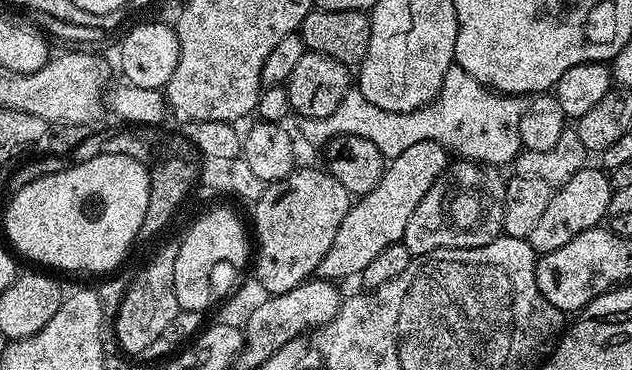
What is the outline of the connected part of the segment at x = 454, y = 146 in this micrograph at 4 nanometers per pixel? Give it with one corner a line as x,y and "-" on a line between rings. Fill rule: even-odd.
454,63
446,74
442,88
432,103
411,111
388,112
378,109
365,99
364,95
357,89
347,92
346,97
341,101
341,105
334,110
333,114
325,118
309,118
300,120
301,133
304,139
313,144
326,146
331,140
341,136
357,136
372,141
381,149
384,158
392,159
399,156
412,145
420,144
421,141
429,141
441,145
452,154
459,154
460,158
479,162
486,166
505,167
514,162
514,159
522,150
520,141
520,121
530,107
530,100
526,96
500,95
492,91
490,87
484,87
471,75
465,73
458,64

